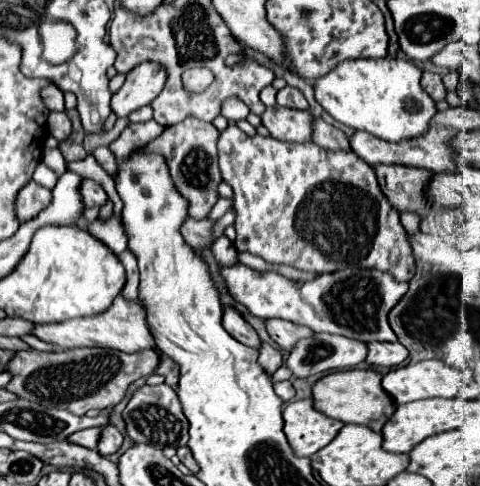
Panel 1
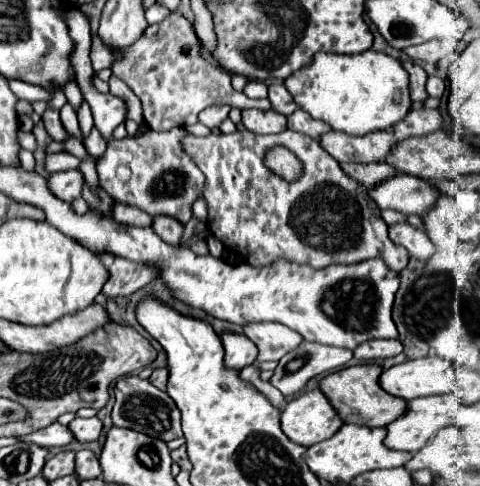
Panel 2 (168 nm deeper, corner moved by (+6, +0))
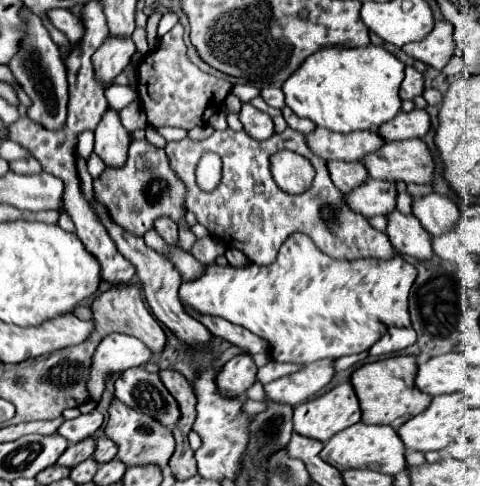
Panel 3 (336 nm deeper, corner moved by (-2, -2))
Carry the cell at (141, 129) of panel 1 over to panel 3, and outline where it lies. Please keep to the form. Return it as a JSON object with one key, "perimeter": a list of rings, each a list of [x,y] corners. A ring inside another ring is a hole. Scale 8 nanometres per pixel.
{"perimeter":[[[26,157],[26,159],[18,159],[18,161],[10,161],[8,163],[12,171],[28,175],[28,173],[40,173],[40,163],[36,163],[36,159]]]}

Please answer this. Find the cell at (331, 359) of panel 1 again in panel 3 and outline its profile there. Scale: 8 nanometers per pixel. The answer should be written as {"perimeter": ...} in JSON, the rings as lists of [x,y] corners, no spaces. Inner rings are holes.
{"perimeter":[[[316,361],[310,365],[304,365],[302,371],[292,373],[284,379],[276,379],[268,385],[264,385],[264,393],[268,399],[276,403],[288,403],[298,405],[316,395],[320,389],[324,389],[334,375],[334,361]]]}

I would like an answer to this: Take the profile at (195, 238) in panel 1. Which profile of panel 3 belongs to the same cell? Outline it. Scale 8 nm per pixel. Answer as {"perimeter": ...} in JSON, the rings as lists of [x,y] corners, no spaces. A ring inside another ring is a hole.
{"perimeter":[[[156,219],[154,229],[168,245],[176,245],[176,223],[172,219]]]}

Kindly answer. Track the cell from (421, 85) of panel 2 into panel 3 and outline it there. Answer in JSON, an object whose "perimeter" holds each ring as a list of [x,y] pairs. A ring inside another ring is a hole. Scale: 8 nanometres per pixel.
{"perimeter":[[[406,67],[406,77],[400,85],[400,99],[414,99],[416,95],[422,95],[424,91],[424,77],[414,69],[414,67]]]}

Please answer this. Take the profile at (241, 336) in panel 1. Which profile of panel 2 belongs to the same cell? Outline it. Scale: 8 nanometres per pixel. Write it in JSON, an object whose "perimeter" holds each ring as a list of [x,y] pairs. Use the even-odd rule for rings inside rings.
{"perimeter":[[[224,331],[224,333],[220,333],[220,339],[222,339],[222,345],[226,349],[224,363],[228,367],[242,369],[242,367],[252,365],[256,361],[258,349],[256,349],[256,345],[252,341],[248,341],[248,337]]]}

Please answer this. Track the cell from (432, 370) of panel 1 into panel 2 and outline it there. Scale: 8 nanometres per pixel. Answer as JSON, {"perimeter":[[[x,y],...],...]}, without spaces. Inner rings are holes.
{"perimeter":[[[422,357],[390,367],[380,375],[380,387],[400,399],[426,397],[434,391],[438,395],[454,389],[454,365],[442,357]]]}

